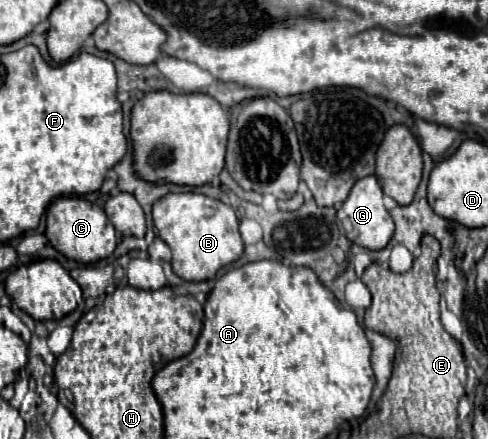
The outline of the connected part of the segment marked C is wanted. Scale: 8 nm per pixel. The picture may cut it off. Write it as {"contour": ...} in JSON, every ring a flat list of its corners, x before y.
{"contour":[[58,198,50,204,46,214,46,236,50,244,62,252,66,258,76,262,98,262,108,258,116,248,116,232,112,222,108,222,104,210,84,198]]}

